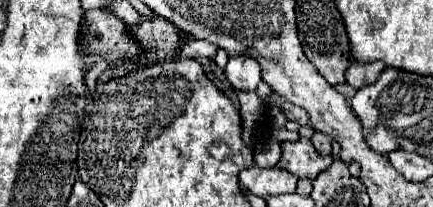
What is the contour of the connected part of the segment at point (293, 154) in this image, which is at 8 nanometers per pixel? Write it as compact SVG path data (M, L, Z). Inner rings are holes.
M301 137L295 143L285 141L283 143L283 157L277 163L279 169L285 169L289 173L293 173L299 179L315 179L321 171L325 171L329 167L329 163L333 163L331 155L321 155L315 151L313 143L305 137Z

